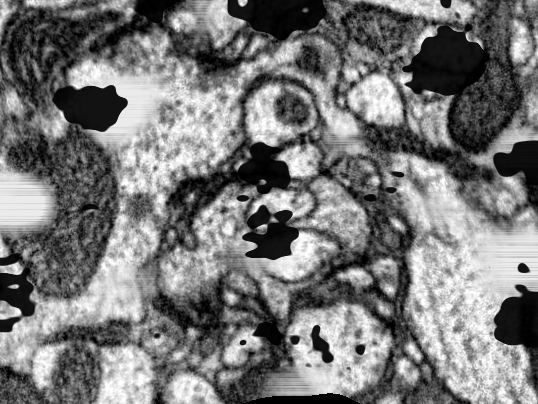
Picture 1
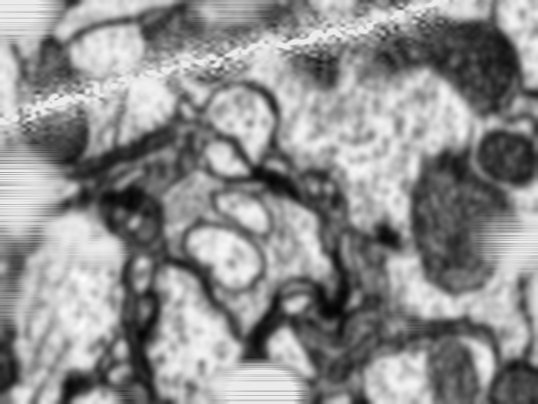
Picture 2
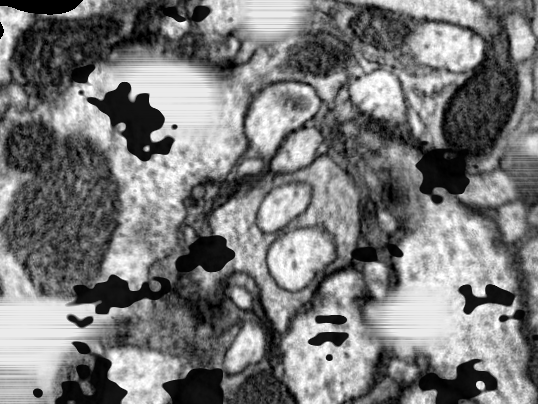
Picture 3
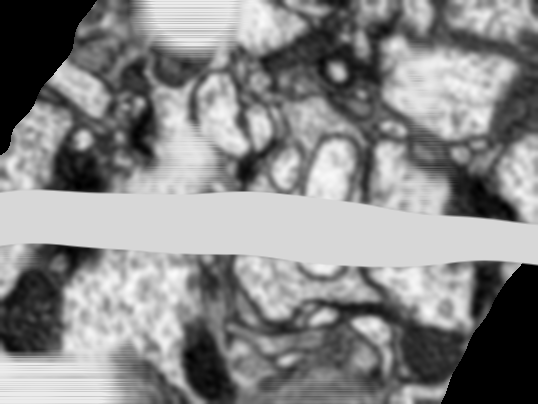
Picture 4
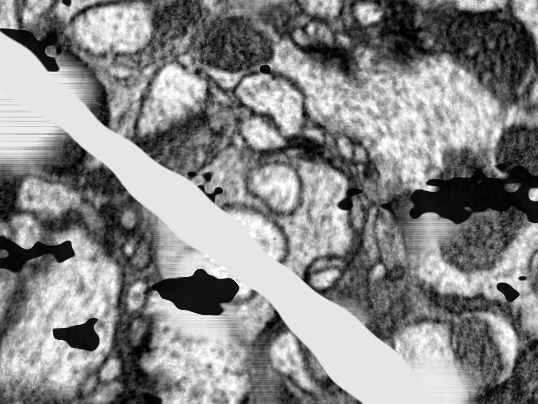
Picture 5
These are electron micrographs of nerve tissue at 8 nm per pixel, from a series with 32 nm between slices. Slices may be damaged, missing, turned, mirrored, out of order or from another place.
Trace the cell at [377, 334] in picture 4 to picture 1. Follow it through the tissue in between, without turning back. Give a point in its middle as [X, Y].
[238, 354]

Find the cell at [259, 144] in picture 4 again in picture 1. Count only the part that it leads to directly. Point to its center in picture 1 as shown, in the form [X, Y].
[301, 161]

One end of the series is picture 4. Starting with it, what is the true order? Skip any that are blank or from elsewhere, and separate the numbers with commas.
4, 5, 2, 3, 1

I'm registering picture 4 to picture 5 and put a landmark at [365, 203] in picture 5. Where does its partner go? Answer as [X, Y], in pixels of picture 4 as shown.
[232, 311]

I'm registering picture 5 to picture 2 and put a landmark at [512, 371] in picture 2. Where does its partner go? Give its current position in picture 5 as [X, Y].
[534, 349]

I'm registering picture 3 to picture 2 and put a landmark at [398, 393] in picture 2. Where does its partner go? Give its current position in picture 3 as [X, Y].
[140, 391]

